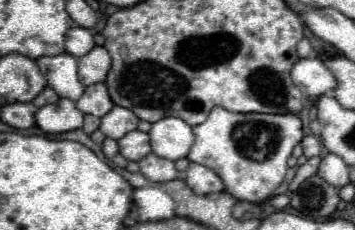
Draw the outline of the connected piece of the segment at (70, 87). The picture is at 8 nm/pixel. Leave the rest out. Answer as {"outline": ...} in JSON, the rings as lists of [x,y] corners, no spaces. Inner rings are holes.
{"outline":[[[62,53],[54,57],[40,57],[36,65],[48,79],[48,87],[52,87],[60,97],[78,101],[84,93],[84,85],[78,79],[78,59],[74,55]]]}

